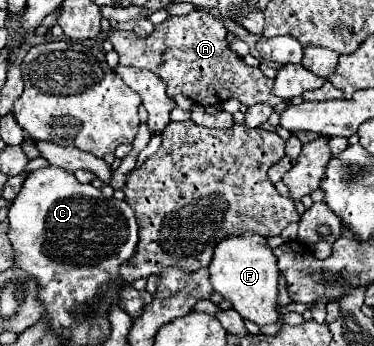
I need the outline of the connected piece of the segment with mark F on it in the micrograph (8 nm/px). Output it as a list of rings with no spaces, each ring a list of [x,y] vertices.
[[[242,233],[242,235],[228,235],[222,239],[210,263],[210,281],[214,283],[214,291],[222,293],[226,301],[244,317],[254,321],[256,325],[268,325],[278,321],[276,299],[278,299],[278,267],[272,249],[266,243],[266,237],[256,233]]]

